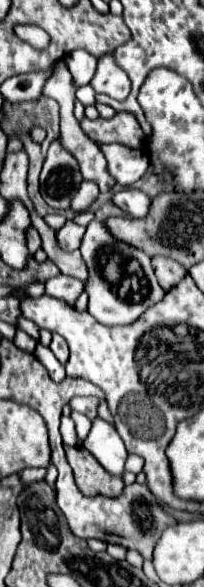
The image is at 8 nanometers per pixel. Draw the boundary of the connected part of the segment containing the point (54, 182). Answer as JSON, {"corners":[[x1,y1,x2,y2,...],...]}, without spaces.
{"corners":[[55,139,49,149,41,171,41,195,43,199,59,209,69,207,79,183,83,181,77,159]]}

